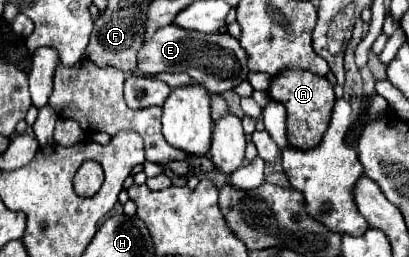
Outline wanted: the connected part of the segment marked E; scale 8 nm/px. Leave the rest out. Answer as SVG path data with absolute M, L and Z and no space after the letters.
M176 25L158 29L152 39L144 41L138 51L138 75L158 75L158 73L188 73L196 83L200 83L208 93L224 93L246 79L246 51L240 41L228 33L198 33Z

